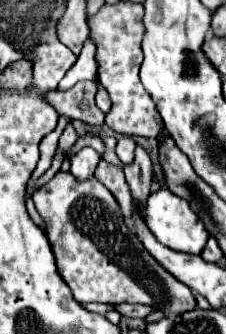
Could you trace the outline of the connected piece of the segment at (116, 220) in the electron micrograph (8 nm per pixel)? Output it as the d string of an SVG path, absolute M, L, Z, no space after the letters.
M58 172L46 186L42 186L38 192L34 192L34 206L46 222L46 234L52 244L58 270L60 270L64 282L70 286L76 302L80 302L80 304L104 302L104 304L114 304L114 306L122 304L122 302L148 304L154 308L162 308L166 312L166 316L178 316L182 312L196 308L192 290L186 284L182 284L180 280L176 280L172 274L168 274L144 250L138 236L124 224L120 204L116 202L112 192L108 192L108 188L104 188L104 184L100 184L94 176L92 176L92 180L80 182L74 176L70 176L70 172Z

